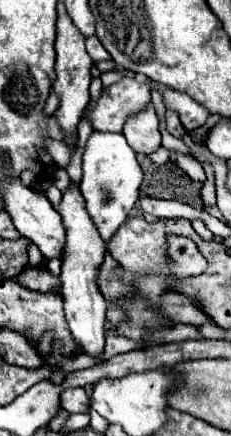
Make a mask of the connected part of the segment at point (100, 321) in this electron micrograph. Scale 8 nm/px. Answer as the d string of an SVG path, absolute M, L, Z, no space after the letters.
M71 181L69 189L63 191L61 203L57 205L57 213L63 219L65 227L65 245L63 245L63 257L61 257L61 297L63 297L63 309L65 309L65 319L69 325L69 331L73 339L77 341L79 349L93 357L95 363L101 363L103 349L105 349L105 323L107 323L107 301L99 291L97 277L107 253L105 241L99 235L91 215L87 213L85 199L77 187L77 183Z

